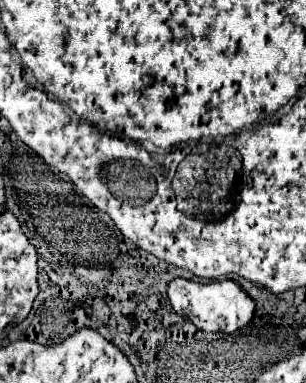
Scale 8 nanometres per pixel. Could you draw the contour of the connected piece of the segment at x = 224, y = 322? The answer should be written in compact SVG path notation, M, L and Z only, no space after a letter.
M174 279L168 285L168 299L174 311L182 317L188 317L196 329L208 331L208 333L236 333L252 323L254 319L254 299L236 283L234 279L224 281L212 281L212 283L196 283L186 279Z

